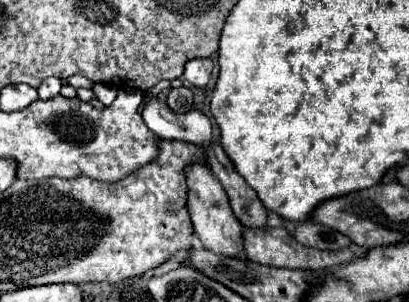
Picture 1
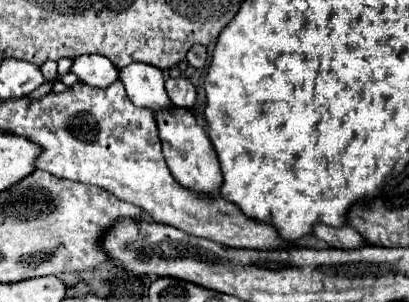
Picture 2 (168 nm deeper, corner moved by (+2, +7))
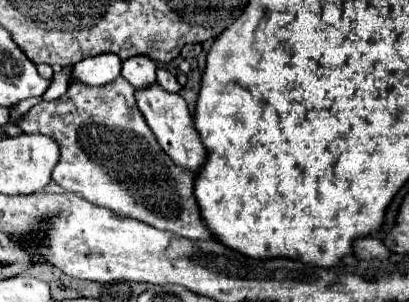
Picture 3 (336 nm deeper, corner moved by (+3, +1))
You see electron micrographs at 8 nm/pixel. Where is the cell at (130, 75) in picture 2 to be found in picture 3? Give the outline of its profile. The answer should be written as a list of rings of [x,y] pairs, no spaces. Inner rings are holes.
[[[133,56],[123,62],[123,76],[135,86],[135,88],[147,88],[155,82],[155,70],[157,64],[149,60],[147,56]]]

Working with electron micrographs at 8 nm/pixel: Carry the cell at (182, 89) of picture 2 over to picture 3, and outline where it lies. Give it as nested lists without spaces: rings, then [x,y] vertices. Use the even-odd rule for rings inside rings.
[[[159,66],[157,68],[157,82],[165,88],[165,90],[169,90],[169,92],[179,92],[179,82],[177,82],[177,78],[165,68],[165,66]]]

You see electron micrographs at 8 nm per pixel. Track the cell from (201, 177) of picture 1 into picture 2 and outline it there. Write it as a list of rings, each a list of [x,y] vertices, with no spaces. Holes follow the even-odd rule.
[[[174,106],[172,112],[158,112],[156,122],[158,122],[160,140],[162,140],[162,152],[172,176],[190,192],[196,192],[202,196],[218,196],[224,182],[220,164],[210,138],[206,136],[198,120],[190,114],[190,110]]]

